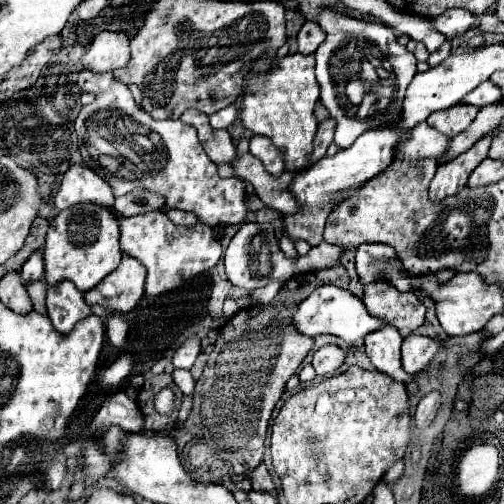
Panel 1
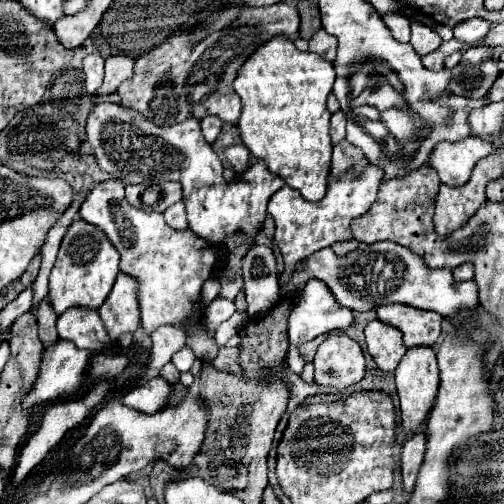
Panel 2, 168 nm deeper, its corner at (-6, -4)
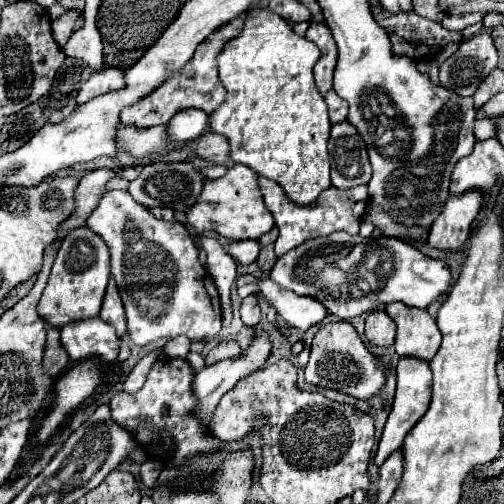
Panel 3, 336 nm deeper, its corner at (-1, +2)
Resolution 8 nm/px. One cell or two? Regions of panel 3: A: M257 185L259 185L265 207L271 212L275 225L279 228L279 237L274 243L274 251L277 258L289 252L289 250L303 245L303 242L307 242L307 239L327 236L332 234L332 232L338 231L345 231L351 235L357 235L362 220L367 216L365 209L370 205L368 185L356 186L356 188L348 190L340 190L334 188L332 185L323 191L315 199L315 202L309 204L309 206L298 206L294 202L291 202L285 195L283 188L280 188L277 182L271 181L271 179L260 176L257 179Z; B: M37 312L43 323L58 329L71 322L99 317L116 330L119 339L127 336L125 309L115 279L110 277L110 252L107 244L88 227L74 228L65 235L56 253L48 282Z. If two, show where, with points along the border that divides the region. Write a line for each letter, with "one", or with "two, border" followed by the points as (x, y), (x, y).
A: one
B: two, border (110, 277), (106, 283), (98, 316)

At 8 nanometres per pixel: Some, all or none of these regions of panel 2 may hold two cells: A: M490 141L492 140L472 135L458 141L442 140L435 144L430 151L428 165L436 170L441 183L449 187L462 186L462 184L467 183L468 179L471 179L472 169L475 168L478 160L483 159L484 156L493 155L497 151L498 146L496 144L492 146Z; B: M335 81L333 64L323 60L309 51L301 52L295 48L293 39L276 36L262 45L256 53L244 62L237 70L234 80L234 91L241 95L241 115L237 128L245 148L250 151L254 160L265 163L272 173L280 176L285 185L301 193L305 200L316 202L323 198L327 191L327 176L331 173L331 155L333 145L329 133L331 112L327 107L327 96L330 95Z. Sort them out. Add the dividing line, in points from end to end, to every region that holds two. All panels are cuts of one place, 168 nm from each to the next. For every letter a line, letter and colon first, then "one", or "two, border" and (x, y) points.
A: one
B: one

